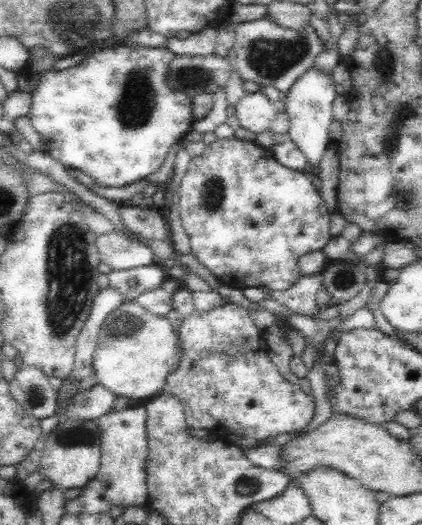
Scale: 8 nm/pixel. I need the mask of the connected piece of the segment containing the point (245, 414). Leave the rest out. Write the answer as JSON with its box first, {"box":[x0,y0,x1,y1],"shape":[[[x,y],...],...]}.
{"box":[162,302,313,449],"shape":[[[225,302],[224,305],[208,311],[193,309],[192,313],[182,317],[176,330],[181,354],[176,367],[169,373],[162,392],[176,396],[184,406],[187,424],[190,428],[206,428],[208,432],[221,432],[241,449],[257,448],[267,437],[293,432],[303,428],[313,418],[313,397],[305,394],[301,386],[291,384],[279,372],[267,353],[266,337],[249,309],[242,305]]]}

